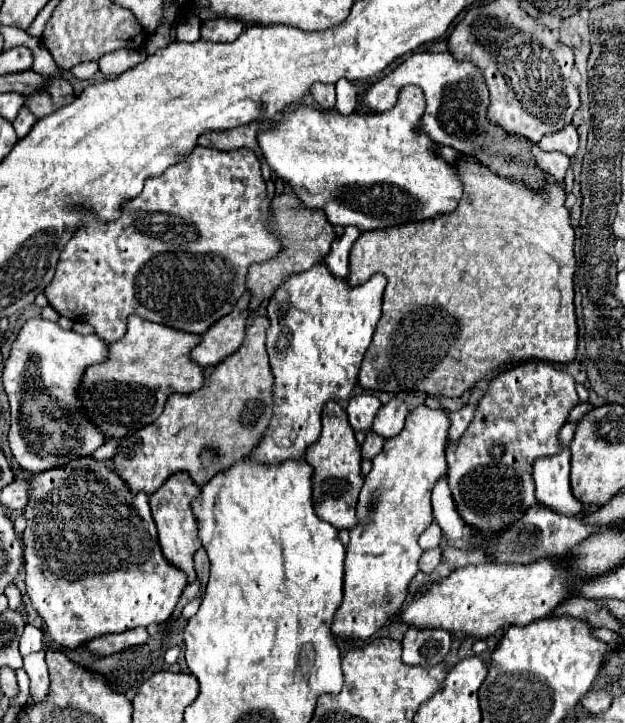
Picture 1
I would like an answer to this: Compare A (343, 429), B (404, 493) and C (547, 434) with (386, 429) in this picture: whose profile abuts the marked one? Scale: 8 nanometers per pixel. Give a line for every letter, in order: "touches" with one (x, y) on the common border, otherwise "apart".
A: apart
B: touches (402, 427)
C: apart

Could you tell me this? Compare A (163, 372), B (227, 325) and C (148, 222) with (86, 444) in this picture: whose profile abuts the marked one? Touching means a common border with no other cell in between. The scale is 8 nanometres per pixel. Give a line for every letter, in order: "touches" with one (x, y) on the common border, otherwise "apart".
A: touches (79, 400)
B: apart
C: touches (101, 338)

